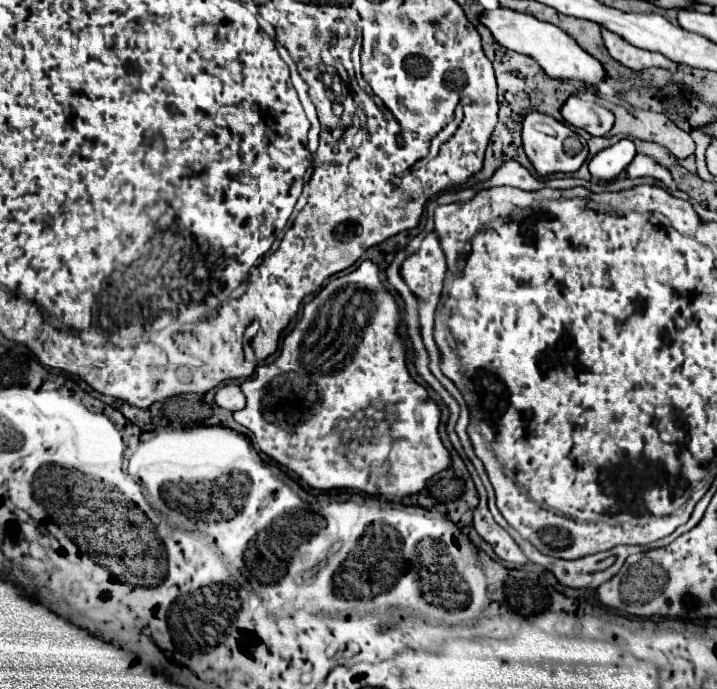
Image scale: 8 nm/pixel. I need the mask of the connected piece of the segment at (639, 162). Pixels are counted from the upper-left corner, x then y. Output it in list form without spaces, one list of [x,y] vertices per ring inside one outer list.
[[[636,154],[636,156],[634,156],[634,160],[632,160],[630,166],[626,168],[626,174],[628,174],[630,178],[650,176],[650,178],[658,180],[660,184],[664,184],[666,188],[672,188],[672,174],[670,174],[664,166],[656,164],[652,158],[642,156],[642,154]]]

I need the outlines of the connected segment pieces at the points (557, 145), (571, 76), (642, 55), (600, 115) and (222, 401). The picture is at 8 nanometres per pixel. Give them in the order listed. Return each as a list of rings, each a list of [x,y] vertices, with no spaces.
[[[532,112],[524,120],[522,146],[524,146],[524,152],[526,152],[526,156],[528,156],[528,160],[534,166],[538,176],[572,174],[582,166],[582,162],[588,156],[588,146],[586,146],[586,140],[582,136],[578,136],[572,128],[554,120],[552,116],[546,116],[540,112]]]
[[[498,8],[498,10],[484,12],[480,22],[494,34],[498,44],[502,44],[508,50],[514,50],[514,52],[534,58],[550,78],[576,80],[586,86],[598,86],[600,82],[604,82],[608,78],[604,66],[594,56],[584,52],[564,30],[560,30],[554,24],[540,22],[530,14],[514,12],[510,8]]]
[[[600,26],[604,44],[610,52],[610,56],[618,62],[622,62],[624,66],[632,68],[632,70],[646,70],[646,68],[664,68],[668,72],[676,72],[678,64],[672,62],[670,58],[666,58],[660,52],[650,52],[650,50],[640,50],[636,46],[632,46],[630,42],[626,42],[624,38],[620,38],[618,34],[614,34],[612,30]]]
[[[570,96],[562,104],[560,114],[564,122],[568,122],[574,128],[582,128],[592,136],[604,136],[614,124],[614,114],[610,110],[578,96]]]
[[[228,384],[228,386],[222,386],[216,392],[216,404],[220,408],[236,412],[236,410],[242,410],[246,406],[246,398],[244,398],[242,390],[236,384]]]

